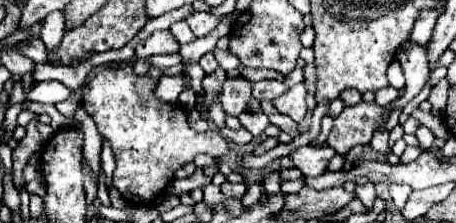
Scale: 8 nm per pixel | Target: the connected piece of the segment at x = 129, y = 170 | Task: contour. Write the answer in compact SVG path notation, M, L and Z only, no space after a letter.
M124 63L118 69L102 69L96 73L86 83L86 95L82 97L82 107L84 111L94 119L98 133L102 139L106 139L112 147L114 159L116 159L116 169L114 169L114 183L118 183L118 191L122 195L128 193L128 201L132 203L144 203L152 205L170 185L174 179L174 173L178 167L194 161L198 153L208 153L212 157L224 157L228 151L226 139L216 131L208 129L206 133L196 133L186 119L186 111L182 109L180 103L166 103L160 101L154 91L156 91L158 79L152 79L148 75L136 75L132 69L132 63Z

